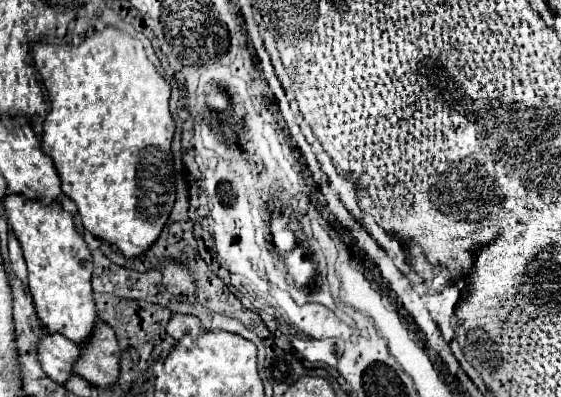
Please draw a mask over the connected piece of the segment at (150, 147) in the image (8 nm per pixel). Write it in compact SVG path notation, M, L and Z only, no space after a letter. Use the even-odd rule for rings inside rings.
M106 26L104 30L94 30L90 36L86 36L84 40L80 40L80 44L34 44L34 62L36 62L36 68L42 76L42 82L48 90L48 96L50 96L50 102L52 102L52 108L44 120L44 132L42 132L42 152L46 156L52 158L54 166L56 166L56 172L62 180L62 192L76 204L78 208L78 214L82 218L82 224L84 228L92 234L92 236L98 236L110 244L116 244L120 248L120 252L126 256L126 258L134 258L134 256L140 256L142 252L146 252L154 240L158 238L158 234L162 232L166 220L168 220L168 214L172 210L172 204L176 200L176 190L174 190L174 174L172 174L172 150L170 150L170 140L172 140L172 134L174 134L174 120L170 116L170 110L168 110L168 100L170 100L170 84L156 72L154 64L146 58L146 52L144 52L144 46L138 38L122 32L120 28L116 26Z

